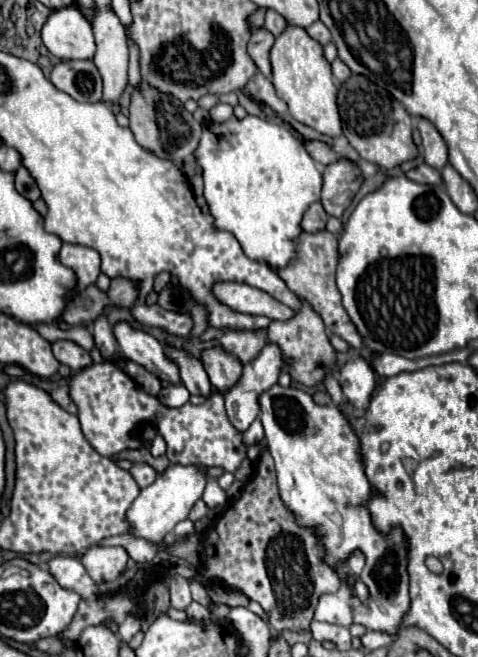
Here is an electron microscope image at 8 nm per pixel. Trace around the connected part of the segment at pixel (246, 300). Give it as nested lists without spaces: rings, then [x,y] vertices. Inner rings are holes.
[[[216,282],[212,286],[212,294],[220,304],[242,314],[266,316],[270,320],[290,320],[296,314],[292,308],[276,302],[272,296],[264,294],[262,290],[256,290],[246,284]]]

